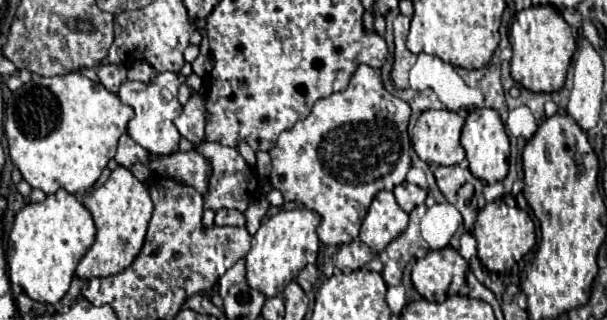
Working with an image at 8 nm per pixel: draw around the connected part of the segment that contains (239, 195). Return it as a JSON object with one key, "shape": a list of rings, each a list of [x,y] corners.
{"shape":[[[204,140],[198,146],[200,156],[208,160],[208,166],[212,172],[208,174],[208,188],[204,194],[204,210],[220,210],[220,208],[234,208],[240,212],[246,212],[246,208],[260,198],[260,182],[256,170],[240,156],[236,148],[228,148],[224,144],[216,144],[210,140]]]}

